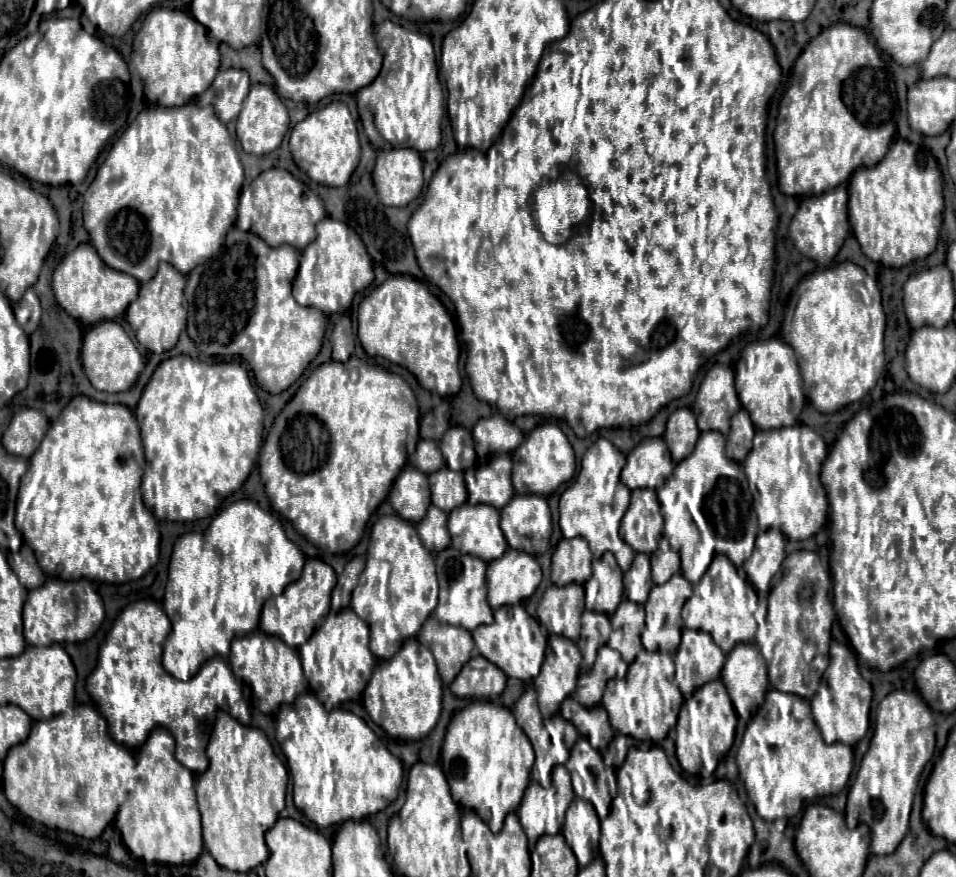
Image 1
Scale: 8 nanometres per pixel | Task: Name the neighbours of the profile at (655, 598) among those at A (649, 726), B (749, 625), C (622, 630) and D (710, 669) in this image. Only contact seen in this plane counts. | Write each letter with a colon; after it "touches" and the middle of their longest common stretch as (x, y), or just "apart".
A: touches (657, 651)
B: touches (683, 606)
C: touches (643, 628)
D: touches (679, 642)

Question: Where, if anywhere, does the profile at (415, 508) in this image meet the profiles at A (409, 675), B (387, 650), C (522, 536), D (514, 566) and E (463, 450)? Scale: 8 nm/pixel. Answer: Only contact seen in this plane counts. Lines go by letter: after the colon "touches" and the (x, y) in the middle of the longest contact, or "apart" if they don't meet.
A: apart
B: touches (404, 519)
C: apart
D: apart
E: apart

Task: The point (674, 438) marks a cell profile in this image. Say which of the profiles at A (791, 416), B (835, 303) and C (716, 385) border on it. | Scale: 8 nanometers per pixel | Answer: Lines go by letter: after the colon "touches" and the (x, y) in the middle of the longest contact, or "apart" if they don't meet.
A: apart
B: apart
C: touches (696, 419)

